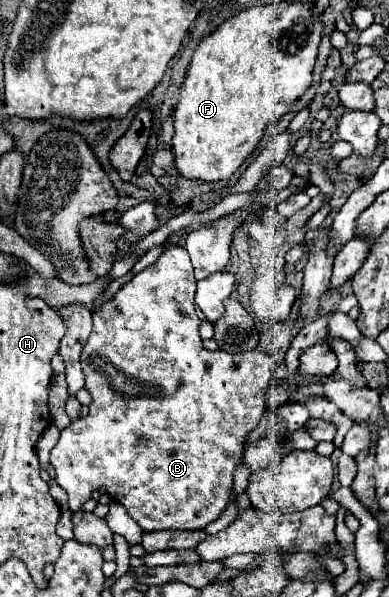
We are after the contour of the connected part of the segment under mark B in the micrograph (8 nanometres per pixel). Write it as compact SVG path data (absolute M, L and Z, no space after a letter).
M173 246L161 254L161 258L133 276L123 288L115 292L111 300L105 302L105 306L93 314L93 332L89 340L83 346L81 352L81 366L85 374L85 388L91 394L91 404L89 404L89 414L87 418L79 418L71 422L63 432L59 442L51 450L51 464L55 468L55 480L59 482L61 488L69 494L69 508L73 512L81 510L81 506L91 498L91 492L97 488L105 488L107 494L119 502L121 506L127 508L129 516L143 528L143 532L153 532L153 530L193 530L211 524L213 520L219 518L219 514L225 510L229 502L229 492L231 492L231 482L233 482L233 470L237 466L237 460L241 460L243 454L243 442L247 434L259 424L263 412L267 410L265 404L265 392L279 370L279 364L273 360L271 354L261 352L261 350L249 350L243 354L229 354L223 350L209 352L201 344L199 336L199 318L195 314L193 306L193 296L195 296L195 276L193 276L193 266L189 260L189 254L185 254L185 248Z

